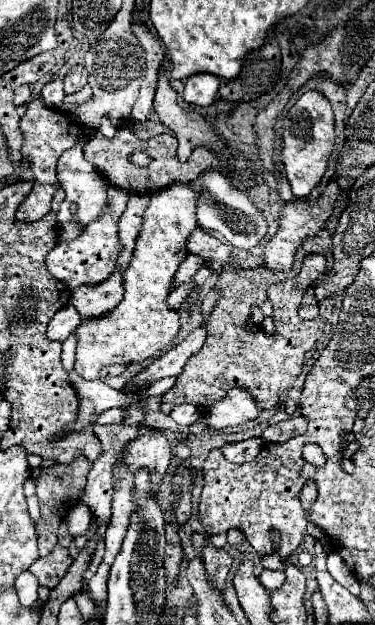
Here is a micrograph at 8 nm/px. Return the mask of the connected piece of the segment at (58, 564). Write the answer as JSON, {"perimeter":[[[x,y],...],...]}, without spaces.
{"perimeter":[[[59,544],[45,556],[45,558],[39,558],[35,560],[31,566],[29,566],[29,572],[37,576],[39,584],[41,586],[47,586],[47,588],[55,588],[57,582],[65,576],[65,572],[69,570],[71,566],[71,556],[69,556],[69,550],[67,548],[61,548]]]}

